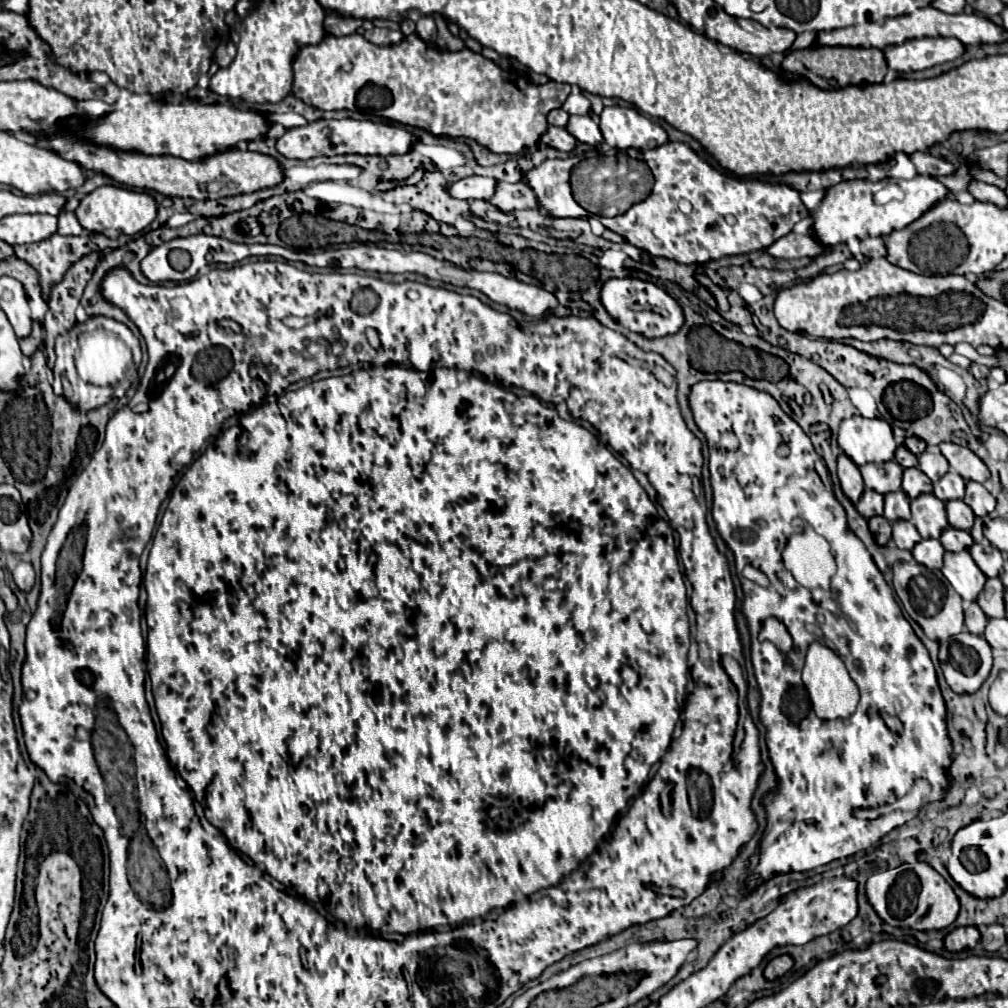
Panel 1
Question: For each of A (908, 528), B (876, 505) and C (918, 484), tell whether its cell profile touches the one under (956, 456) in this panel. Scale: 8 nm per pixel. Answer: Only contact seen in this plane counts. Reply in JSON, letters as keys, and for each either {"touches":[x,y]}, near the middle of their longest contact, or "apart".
{"A":"apart","B":"apart","C":"apart"}

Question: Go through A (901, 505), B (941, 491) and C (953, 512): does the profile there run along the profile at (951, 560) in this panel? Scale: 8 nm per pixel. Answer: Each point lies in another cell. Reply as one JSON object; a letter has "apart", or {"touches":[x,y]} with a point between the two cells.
{"A":"apart","B":"apart","C":"apart"}

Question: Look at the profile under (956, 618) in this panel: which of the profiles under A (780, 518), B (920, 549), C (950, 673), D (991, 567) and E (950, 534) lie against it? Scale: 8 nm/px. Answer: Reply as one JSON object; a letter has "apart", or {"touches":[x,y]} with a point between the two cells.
{"A":{"touches":[899,602]},"B":{"touches":[925,566]},"C":{"touches":[951,636]},"D":"apart","E":"apart"}

